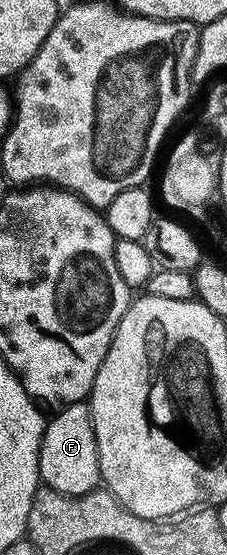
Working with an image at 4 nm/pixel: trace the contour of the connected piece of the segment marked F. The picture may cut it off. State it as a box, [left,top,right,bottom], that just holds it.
[40,403,100,494]

